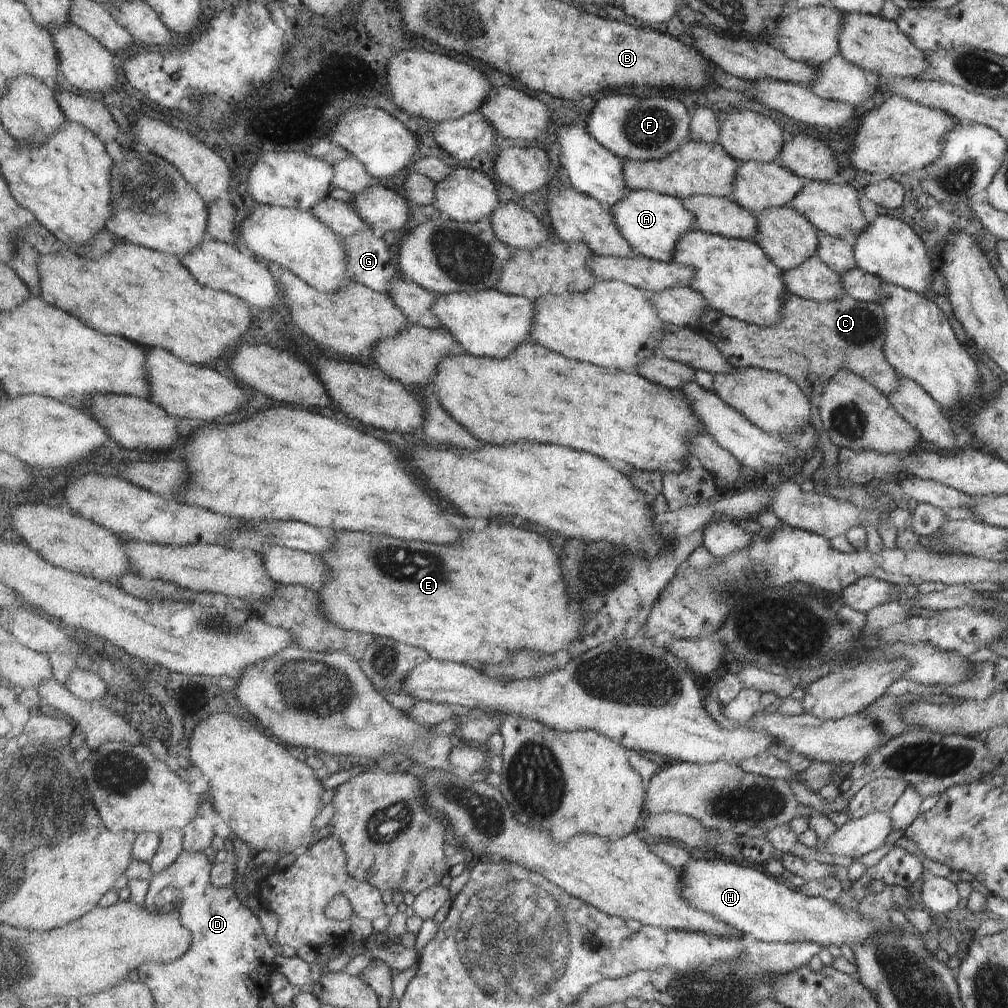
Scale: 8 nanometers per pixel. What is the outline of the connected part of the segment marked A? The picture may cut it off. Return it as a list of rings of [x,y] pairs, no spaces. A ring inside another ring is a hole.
[[[649,189],[629,190],[622,201],[610,209],[618,229],[636,252],[656,261],[673,262],[678,240],[683,233],[689,233],[695,227],[691,211],[687,210],[679,197]]]

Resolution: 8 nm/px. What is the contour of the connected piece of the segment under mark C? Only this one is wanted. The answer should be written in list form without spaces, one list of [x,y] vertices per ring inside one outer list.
[[[788,293],[782,298],[780,314],[783,317],[774,325],[761,327],[741,322],[721,314],[718,310],[707,308],[702,310],[698,318],[698,325],[692,330],[715,346],[731,368],[749,367],[785,375],[802,390],[808,400],[812,398],[816,401],[819,398],[824,384],[826,385],[828,378],[837,369],[860,376],[885,396],[896,387],[898,379],[894,369],[888,365],[882,353],[884,315],[876,302],[856,301],[843,295],[840,299],[820,303]]]

